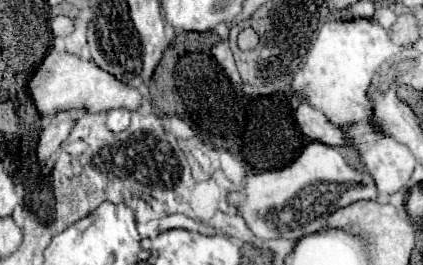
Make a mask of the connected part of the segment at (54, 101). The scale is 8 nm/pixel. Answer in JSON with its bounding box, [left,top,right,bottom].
[29,50,145,116]

